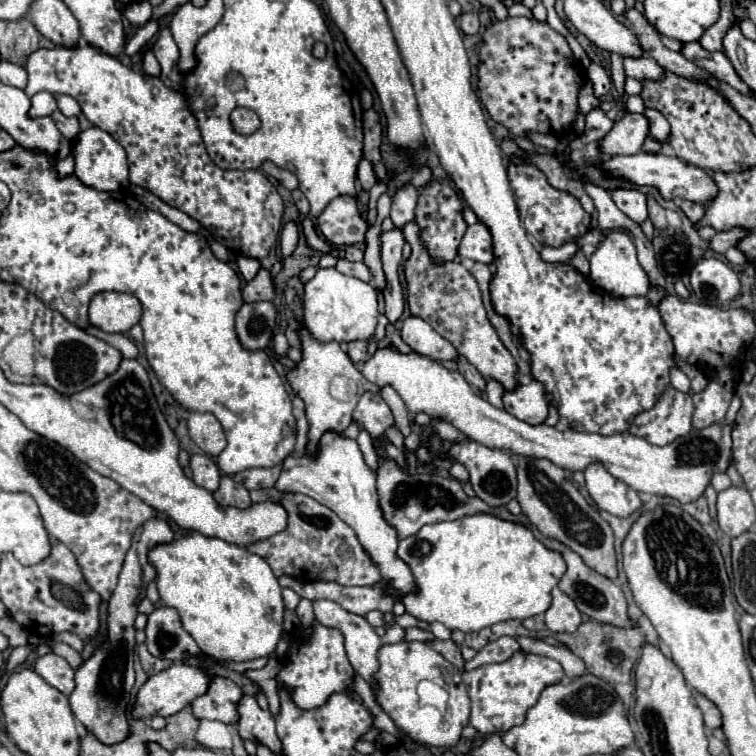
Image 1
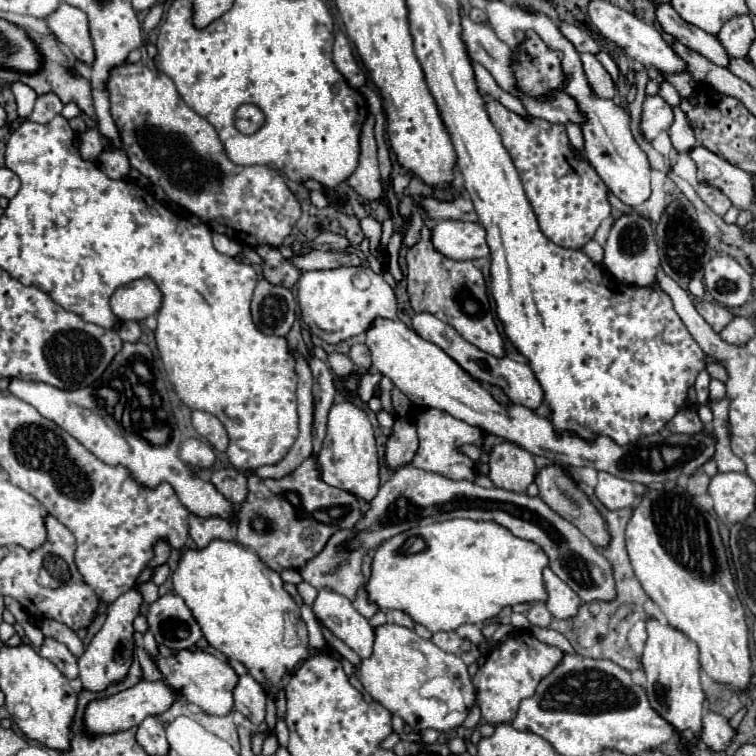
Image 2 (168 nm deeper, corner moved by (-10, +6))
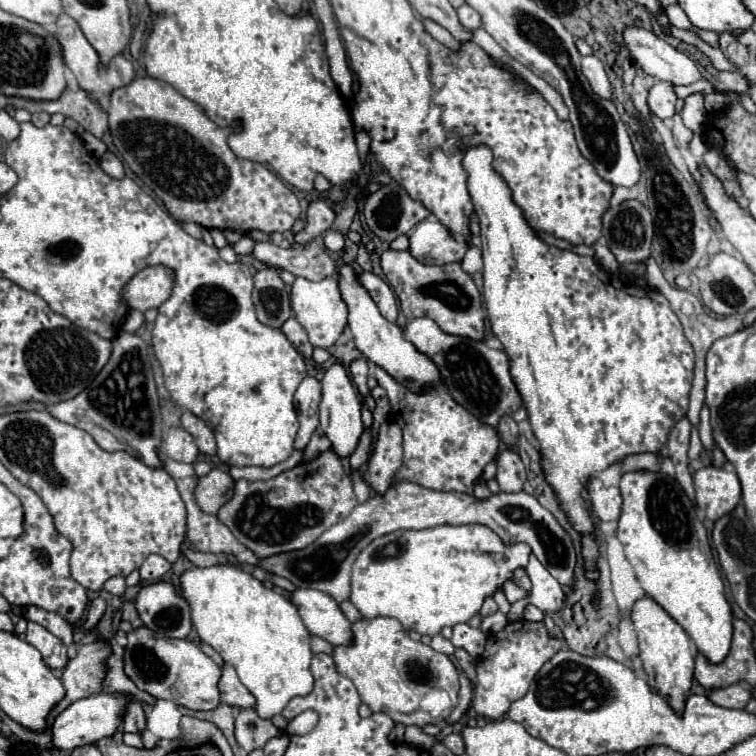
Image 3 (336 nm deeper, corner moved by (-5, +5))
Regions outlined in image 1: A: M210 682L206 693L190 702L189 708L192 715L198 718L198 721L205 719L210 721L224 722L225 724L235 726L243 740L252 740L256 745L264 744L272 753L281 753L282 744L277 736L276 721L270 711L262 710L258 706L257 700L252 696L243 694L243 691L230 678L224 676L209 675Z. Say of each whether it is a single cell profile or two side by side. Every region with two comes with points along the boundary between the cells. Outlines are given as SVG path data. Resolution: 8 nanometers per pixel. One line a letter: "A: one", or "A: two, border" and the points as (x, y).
A: two, border (243, 694), (235, 705), (237, 712), (235, 723)

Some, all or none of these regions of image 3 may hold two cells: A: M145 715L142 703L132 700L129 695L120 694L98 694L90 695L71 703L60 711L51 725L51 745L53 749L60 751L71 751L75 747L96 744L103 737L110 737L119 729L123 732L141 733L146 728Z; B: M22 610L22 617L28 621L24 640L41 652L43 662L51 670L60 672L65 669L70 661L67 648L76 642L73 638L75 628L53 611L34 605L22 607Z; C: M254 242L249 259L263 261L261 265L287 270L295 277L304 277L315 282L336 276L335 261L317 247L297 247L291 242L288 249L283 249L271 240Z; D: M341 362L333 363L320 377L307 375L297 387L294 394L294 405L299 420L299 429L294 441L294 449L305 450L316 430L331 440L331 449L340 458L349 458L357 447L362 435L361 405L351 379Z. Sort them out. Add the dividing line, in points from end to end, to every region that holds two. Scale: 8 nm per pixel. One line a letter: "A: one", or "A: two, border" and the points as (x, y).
A: two, border (131, 700), (124, 706), (120, 719), (121, 728)
B: two, border (28, 621), (32, 620), (44, 626), (67, 646)
C: one
D: two, border (320, 377), (319, 403), (319, 428)

